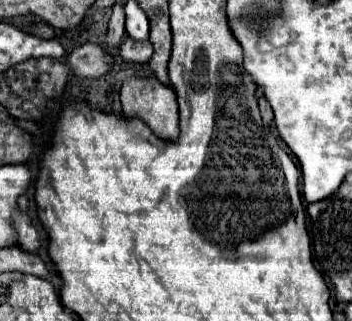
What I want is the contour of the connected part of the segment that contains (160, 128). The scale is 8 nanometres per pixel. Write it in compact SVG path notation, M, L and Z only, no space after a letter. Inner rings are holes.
M129 78L121 84L121 104L127 118L141 118L159 138L179 136L177 96L157 78Z

